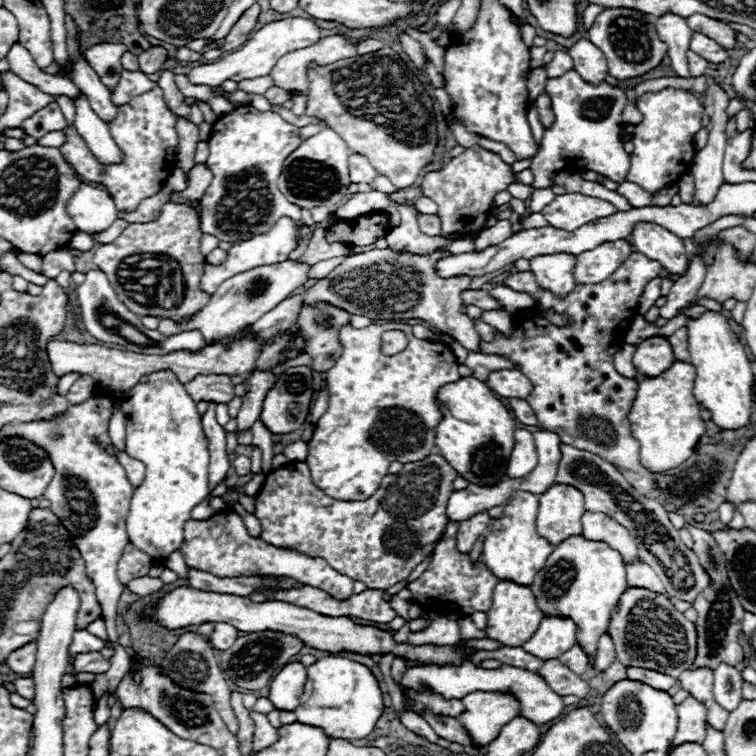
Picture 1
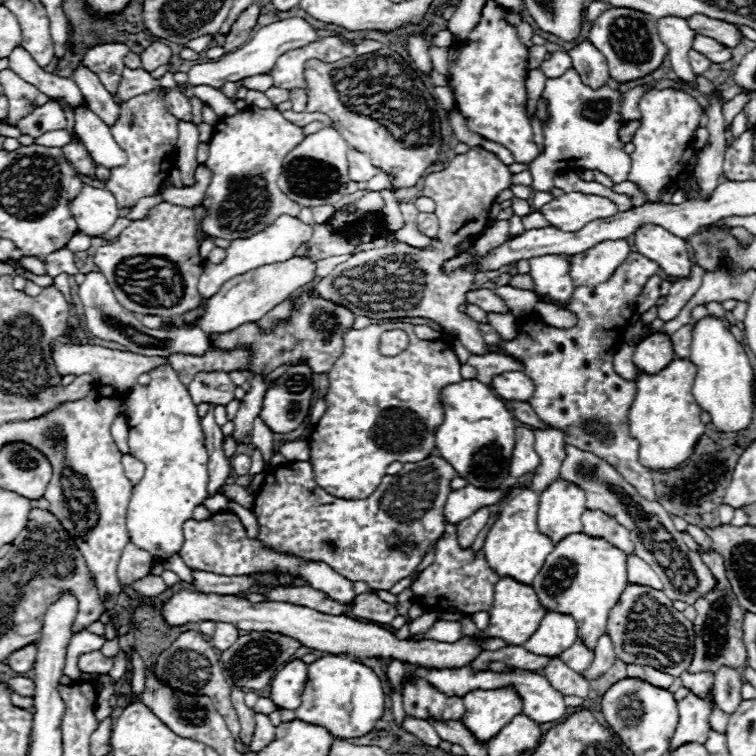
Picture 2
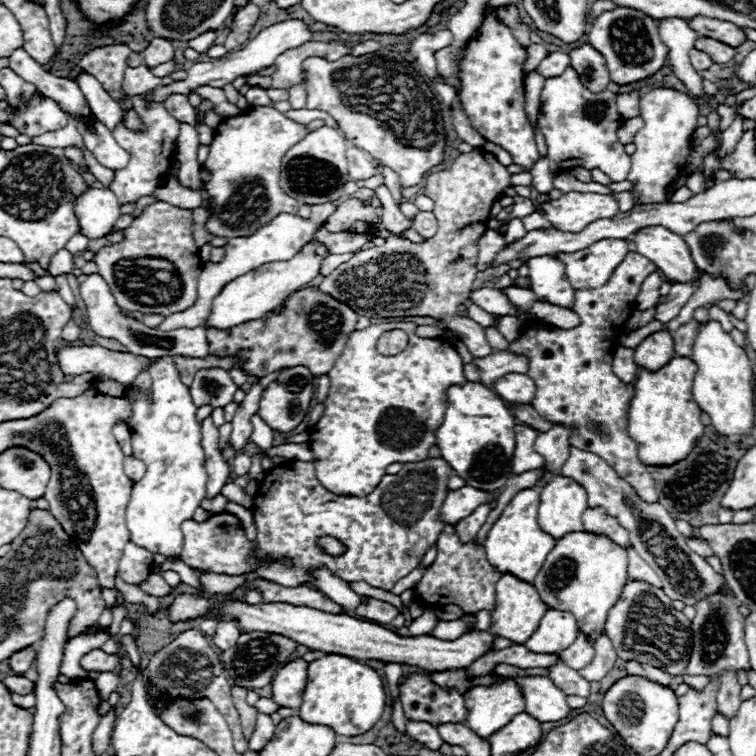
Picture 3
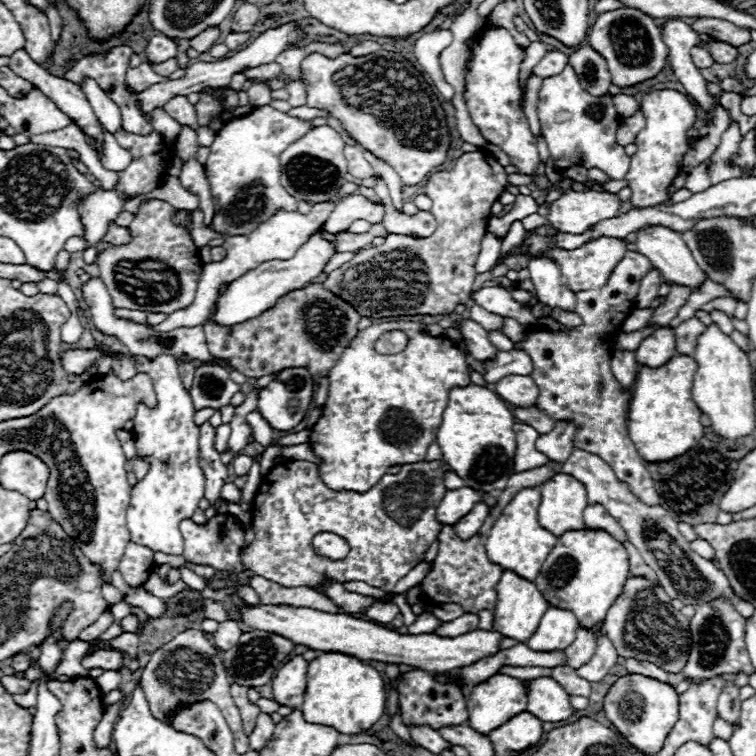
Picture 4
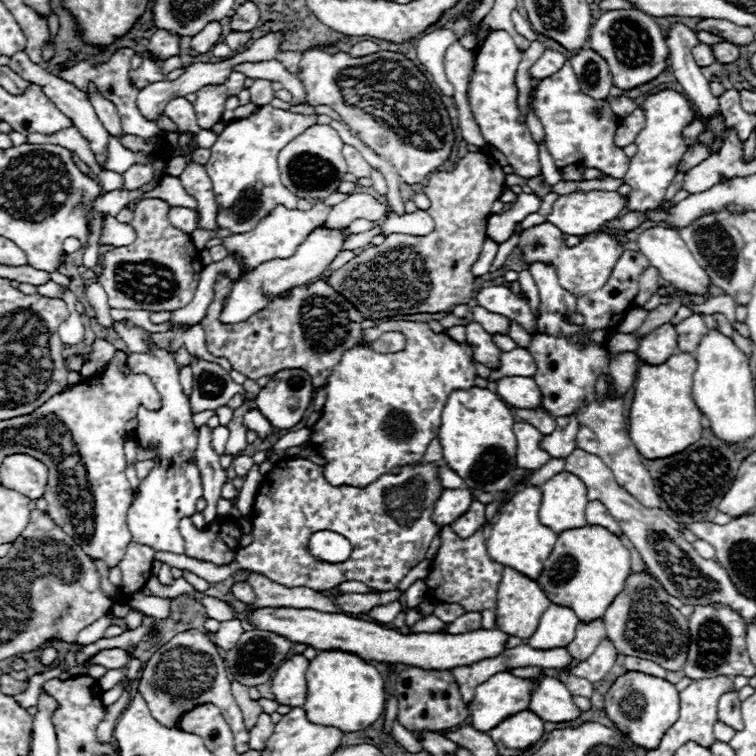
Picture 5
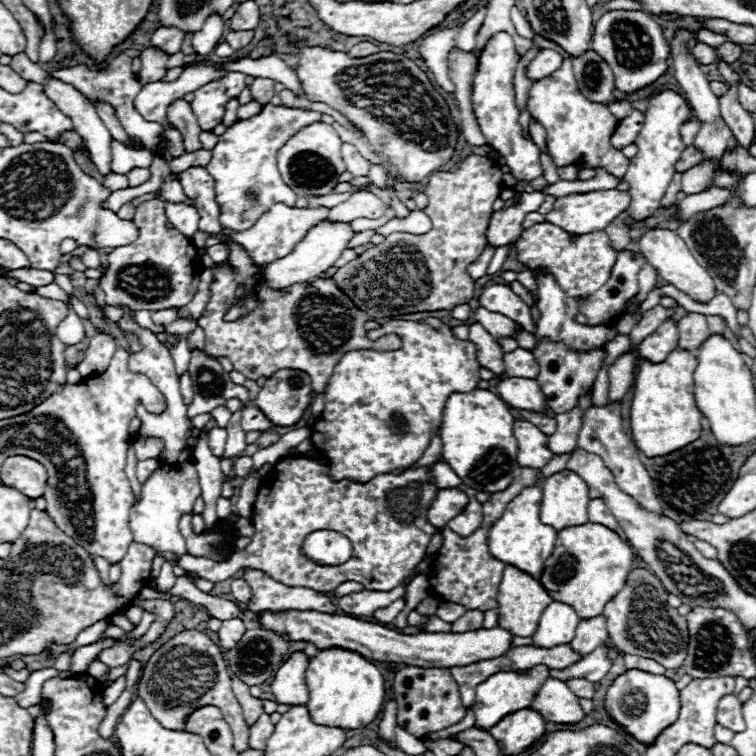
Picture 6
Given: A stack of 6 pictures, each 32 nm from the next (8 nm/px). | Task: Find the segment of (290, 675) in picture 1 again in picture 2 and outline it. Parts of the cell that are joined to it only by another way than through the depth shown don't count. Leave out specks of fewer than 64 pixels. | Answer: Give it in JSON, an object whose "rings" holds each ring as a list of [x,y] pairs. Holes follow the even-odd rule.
{"rings":[[[294,660],[286,664],[278,674],[274,676],[270,688],[272,688],[272,702],[278,708],[296,710],[302,704],[302,692],[306,686],[306,664],[302,660]]]}

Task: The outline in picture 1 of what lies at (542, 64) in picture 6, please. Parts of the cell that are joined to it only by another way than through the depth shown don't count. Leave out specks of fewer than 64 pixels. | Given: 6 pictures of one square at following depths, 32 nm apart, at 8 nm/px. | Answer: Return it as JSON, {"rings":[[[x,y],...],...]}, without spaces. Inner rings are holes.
{"rings":[[[554,52],[552,62],[546,64],[546,74],[548,74],[548,78],[556,78],[556,76],[568,72],[572,66],[574,66],[572,58],[566,52]]]}

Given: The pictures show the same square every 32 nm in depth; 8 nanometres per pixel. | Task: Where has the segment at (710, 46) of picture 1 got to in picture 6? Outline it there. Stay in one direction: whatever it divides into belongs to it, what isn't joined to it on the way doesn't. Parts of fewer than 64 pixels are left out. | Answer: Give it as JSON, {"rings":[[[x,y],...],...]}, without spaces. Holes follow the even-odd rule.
{"rings":[[[726,42],[724,46],[716,48],[716,52],[718,52],[718,58],[722,58],[722,60],[732,64],[732,62],[736,62],[742,56],[742,46],[734,44],[734,42]]]}

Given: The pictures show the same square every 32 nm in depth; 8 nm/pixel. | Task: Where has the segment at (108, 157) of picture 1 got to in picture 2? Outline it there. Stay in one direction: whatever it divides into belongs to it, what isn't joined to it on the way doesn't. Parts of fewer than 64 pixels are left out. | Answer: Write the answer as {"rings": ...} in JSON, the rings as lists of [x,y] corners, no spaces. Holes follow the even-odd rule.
{"rings":[[[86,104],[76,112],[76,132],[80,132],[80,138],[84,140],[86,148],[90,148],[90,154],[98,164],[108,168],[126,164],[126,152],[114,142],[110,128],[100,118],[96,118],[96,114]]]}

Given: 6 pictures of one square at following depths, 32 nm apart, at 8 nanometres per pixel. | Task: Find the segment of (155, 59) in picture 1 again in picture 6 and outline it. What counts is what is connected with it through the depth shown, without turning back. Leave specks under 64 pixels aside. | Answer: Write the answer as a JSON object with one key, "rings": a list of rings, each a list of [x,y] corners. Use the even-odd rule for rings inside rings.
{"rings":[[[160,26],[160,28],[154,32],[154,36],[152,36],[150,42],[152,42],[154,46],[160,46],[160,48],[168,50],[170,54],[176,54],[176,52],[180,50],[180,46],[182,46],[184,36],[186,36],[186,32],[182,32],[182,30],[178,30],[178,28]]]}

